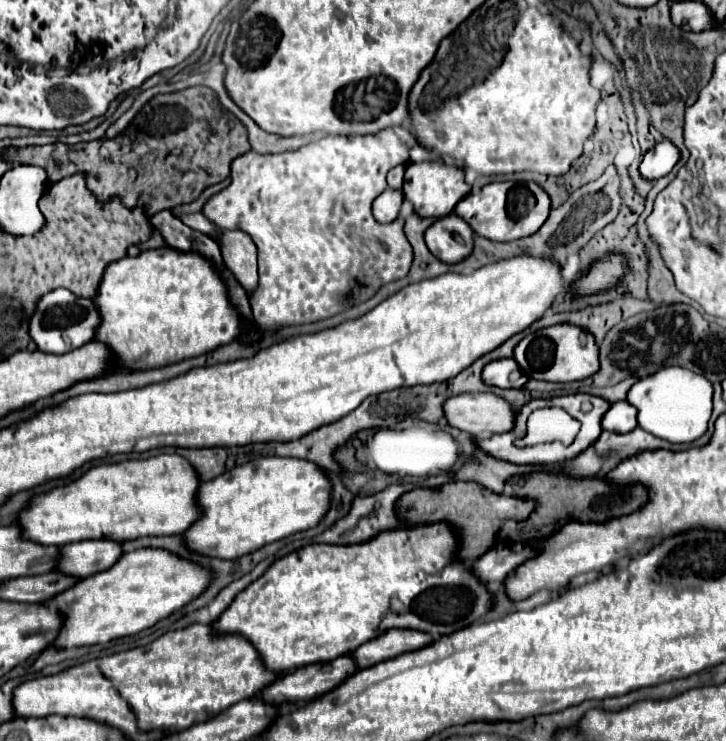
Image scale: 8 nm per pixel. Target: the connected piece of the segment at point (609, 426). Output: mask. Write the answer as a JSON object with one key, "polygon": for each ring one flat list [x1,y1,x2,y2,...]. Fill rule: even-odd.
{"polygon":[[629,401,611,403,611,407,605,413,601,425,603,425,605,431,629,433,629,431,633,431,637,427,637,411]]}

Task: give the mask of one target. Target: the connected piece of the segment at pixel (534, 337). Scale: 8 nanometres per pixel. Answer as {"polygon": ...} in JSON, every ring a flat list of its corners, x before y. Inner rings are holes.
{"polygon":[[557,323,523,337,515,347,513,357,519,363,521,371,531,379,543,379,555,383,579,381,599,371,599,345,595,343,595,337,583,327,571,323]]}

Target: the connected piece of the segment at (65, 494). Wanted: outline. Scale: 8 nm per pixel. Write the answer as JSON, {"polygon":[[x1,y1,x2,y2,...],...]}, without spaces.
{"polygon":[[179,455,99,465,81,479,37,495,29,509,19,515,19,523,27,527,31,539,57,547,79,539,127,541,143,535,177,535,185,533,203,513,197,501,199,485,199,473]]}

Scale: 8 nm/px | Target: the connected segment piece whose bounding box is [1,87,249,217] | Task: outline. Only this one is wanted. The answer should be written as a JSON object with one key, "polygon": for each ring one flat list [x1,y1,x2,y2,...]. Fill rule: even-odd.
{"polygon":[[187,87,175,93,155,95,135,115,135,127,131,125,123,135,115,139,95,139,75,145,49,143,49,145,33,145,33,147,7,147,1,151,1,159,9,163,29,163,43,167,47,171,49,183,61,181,69,173,87,171,89,173,87,189,97,197,97,201,107,203,113,197,119,197,127,209,141,207,147,217,153,217,163,209,173,209,181,203,191,203,191,199,197,199,205,187,229,177,231,159,247,151,249,151,249,143,247,143,245,127,219,107,213,91,209,87]]}

